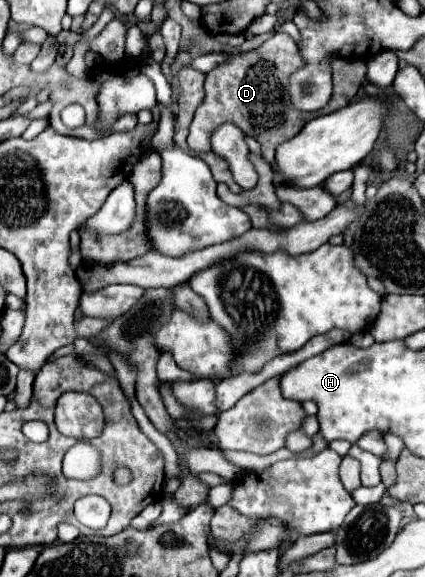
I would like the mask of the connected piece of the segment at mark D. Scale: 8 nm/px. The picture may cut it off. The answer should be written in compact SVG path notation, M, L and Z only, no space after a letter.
M275 31L271 39L253 51L233 53L227 63L207 73L205 101L197 109L187 137L189 149L195 153L209 153L209 135L213 135L221 123L235 123L245 135L261 143L263 159L275 169L277 145L295 137L309 119L287 101L287 77L299 67L303 67L303 57L299 55L297 43L283 31Z

